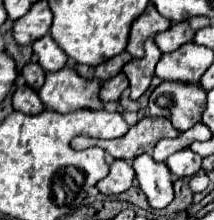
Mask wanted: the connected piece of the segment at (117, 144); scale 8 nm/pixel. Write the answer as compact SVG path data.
M146 116L136 126L132 126L128 130L128 134L122 138L100 140L100 138L90 138L90 136L76 136L70 142L70 146L74 150L98 146L98 148L106 150L106 154L110 154L116 160L134 160L136 156L150 152L158 144L158 140L176 138L176 136L178 136L178 130L170 124L170 120Z

